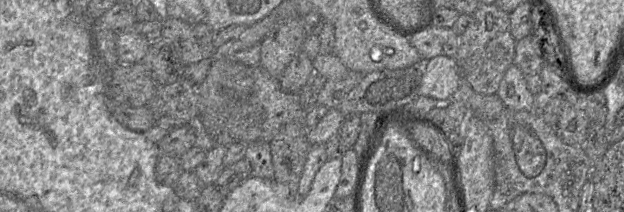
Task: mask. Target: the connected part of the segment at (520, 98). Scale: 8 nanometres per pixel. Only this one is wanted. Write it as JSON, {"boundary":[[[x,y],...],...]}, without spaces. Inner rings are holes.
{"boundary":[[[512,64],[502,78],[497,95],[504,105],[513,110],[533,111],[534,95],[527,86],[521,70]]]}

